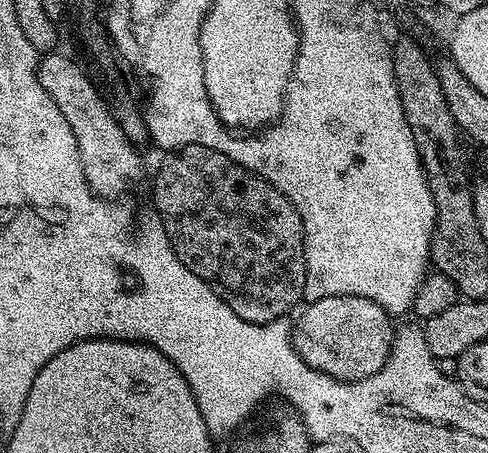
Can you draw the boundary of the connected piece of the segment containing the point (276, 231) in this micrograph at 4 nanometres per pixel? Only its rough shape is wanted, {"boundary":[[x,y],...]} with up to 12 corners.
{"boundary":[[219,150],[166,151],[179,262],[252,324],[305,294],[301,216]]}

